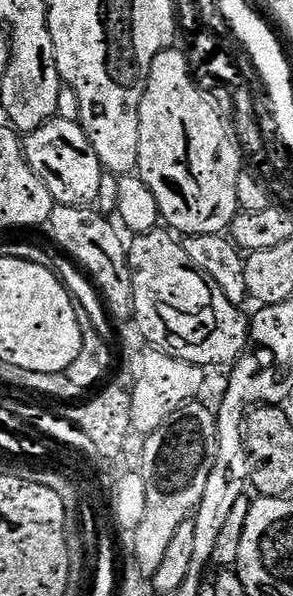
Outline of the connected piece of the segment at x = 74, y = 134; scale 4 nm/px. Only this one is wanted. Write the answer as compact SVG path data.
M52 119L23 139L23 151L31 171L45 181L45 189L49 189L58 206L91 207L97 203L104 170L79 122Z

